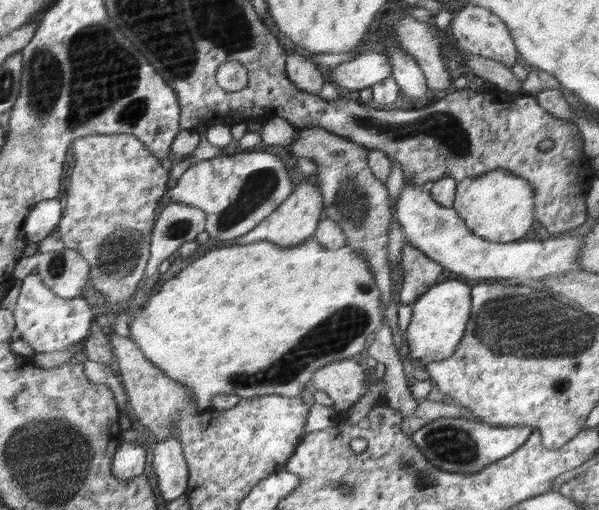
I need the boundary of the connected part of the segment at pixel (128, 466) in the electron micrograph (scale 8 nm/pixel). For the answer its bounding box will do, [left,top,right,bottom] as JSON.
[114,442,147,481]

